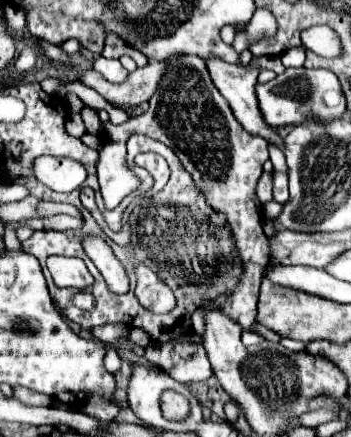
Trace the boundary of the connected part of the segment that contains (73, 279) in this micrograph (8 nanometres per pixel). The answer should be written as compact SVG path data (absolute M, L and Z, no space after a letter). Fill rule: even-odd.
M50 256L46 264L48 264L48 270L50 270L56 286L72 286L72 288L84 290L94 282L84 260L80 260L80 258Z

